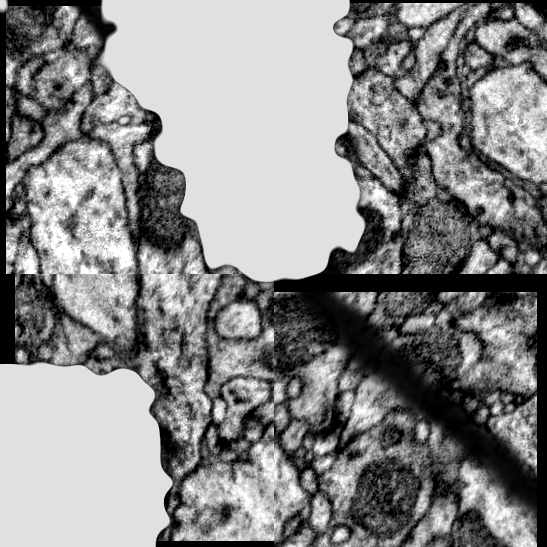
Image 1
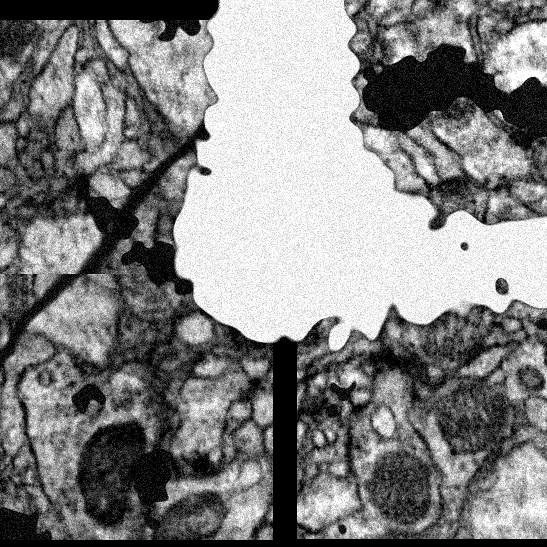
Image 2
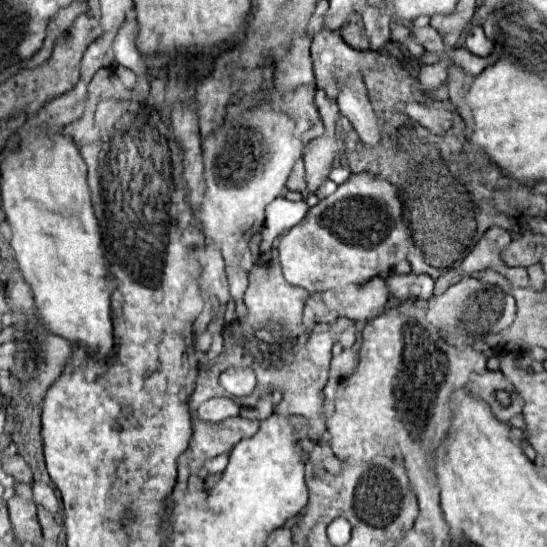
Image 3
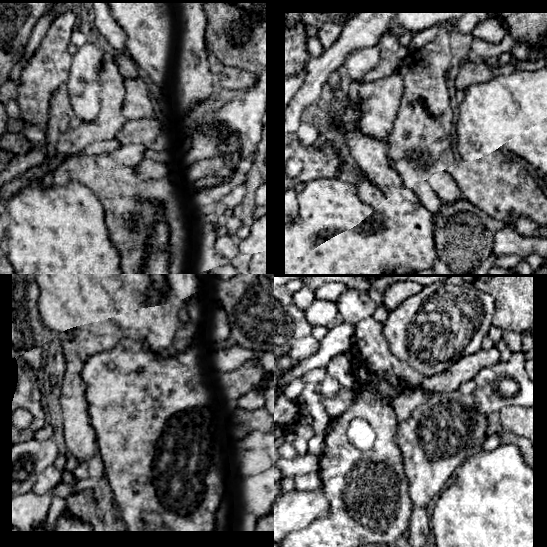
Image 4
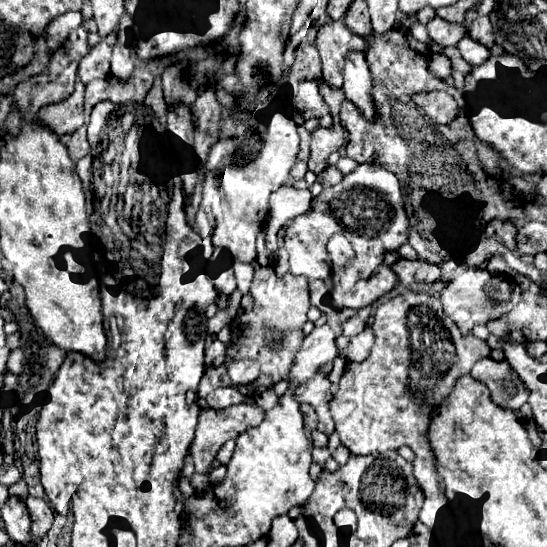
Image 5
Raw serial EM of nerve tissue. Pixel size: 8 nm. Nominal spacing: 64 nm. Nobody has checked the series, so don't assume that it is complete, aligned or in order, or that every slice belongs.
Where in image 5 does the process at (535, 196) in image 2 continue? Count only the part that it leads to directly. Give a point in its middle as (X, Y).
(505, 231)

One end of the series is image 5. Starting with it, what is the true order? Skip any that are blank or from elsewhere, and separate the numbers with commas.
5, 3, 1, 4, 2

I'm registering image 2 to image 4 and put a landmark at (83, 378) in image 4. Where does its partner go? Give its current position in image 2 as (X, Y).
(21, 390)

